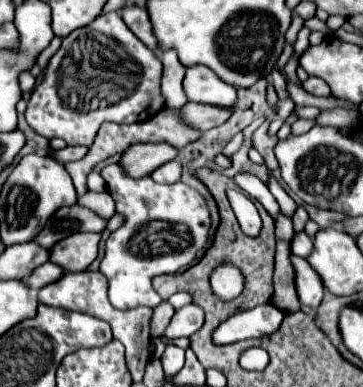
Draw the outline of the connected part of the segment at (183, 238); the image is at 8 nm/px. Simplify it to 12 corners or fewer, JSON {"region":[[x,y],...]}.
{"region":[[101,170],[117,212],[101,260],[119,310],[155,308],[151,280],[193,266],[211,214],[185,182]]}

